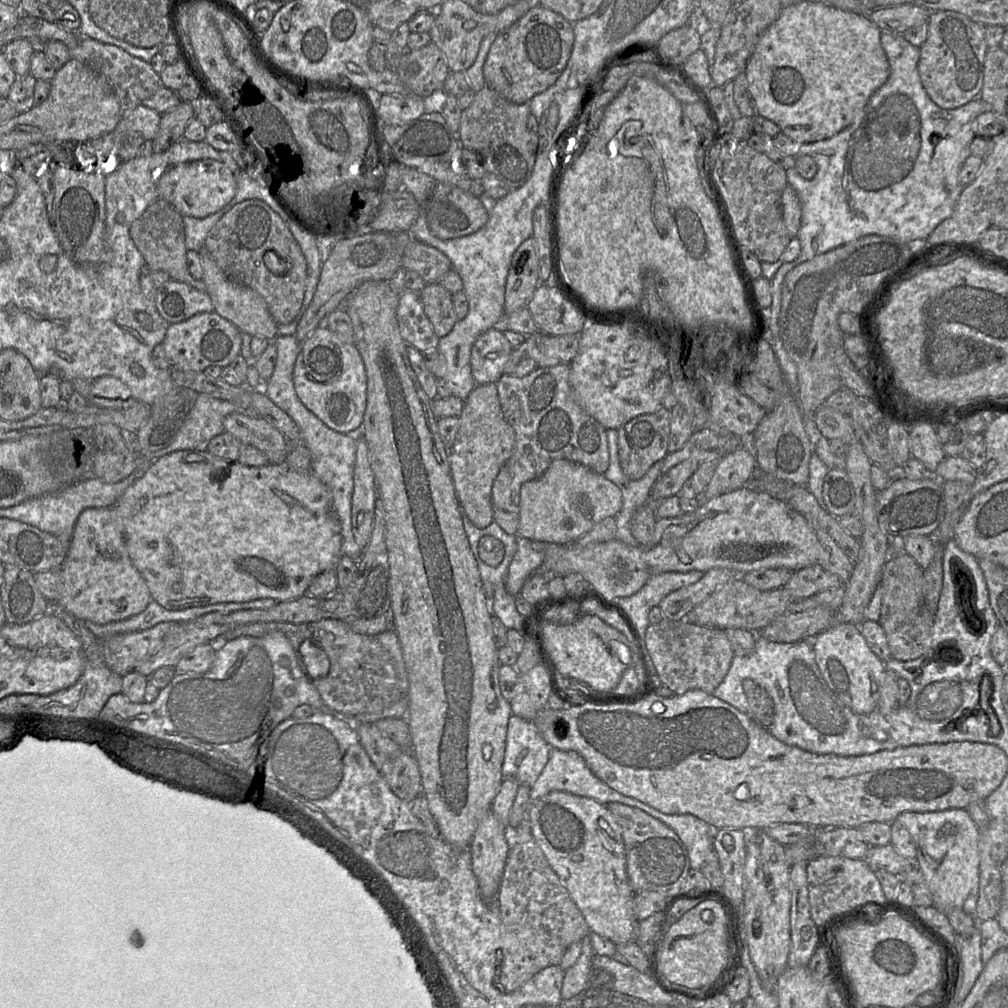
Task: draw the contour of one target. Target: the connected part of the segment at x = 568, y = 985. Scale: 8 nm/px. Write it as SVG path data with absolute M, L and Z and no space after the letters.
M586 935L581 939L581 944L580 957L572 967L565 970L561 989L561 998L563 1000L571 999L590 987L592 958L594 956L590 936Z

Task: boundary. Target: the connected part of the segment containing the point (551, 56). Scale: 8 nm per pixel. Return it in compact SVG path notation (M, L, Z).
M537 5L527 11L508 28L496 34L483 64L485 85L514 104L529 100L550 87L567 65L574 42L573 25L560 14Z

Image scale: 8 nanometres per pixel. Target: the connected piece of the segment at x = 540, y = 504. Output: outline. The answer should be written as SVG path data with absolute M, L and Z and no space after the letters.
M555 459L536 479L522 484L517 535L532 541L568 545L622 507L620 489L603 474L567 459Z

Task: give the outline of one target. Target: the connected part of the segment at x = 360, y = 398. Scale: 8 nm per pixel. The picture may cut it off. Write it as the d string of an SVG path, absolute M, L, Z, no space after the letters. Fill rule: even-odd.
M325 325L318 326L301 344L293 382L300 401L326 426L343 434L355 435L360 431L367 404L367 377L354 344L342 341Z

